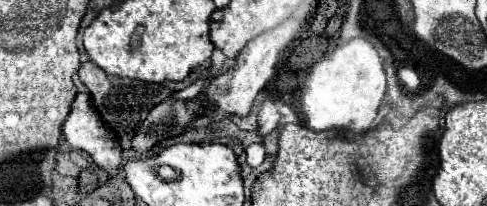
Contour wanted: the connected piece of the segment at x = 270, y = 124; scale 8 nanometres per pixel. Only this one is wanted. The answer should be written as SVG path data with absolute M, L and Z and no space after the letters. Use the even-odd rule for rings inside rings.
M264 101L262 109L260 109L260 115L258 115L258 133L260 135L272 133L278 125L278 119L280 119L280 113L278 113L276 105L272 101Z

